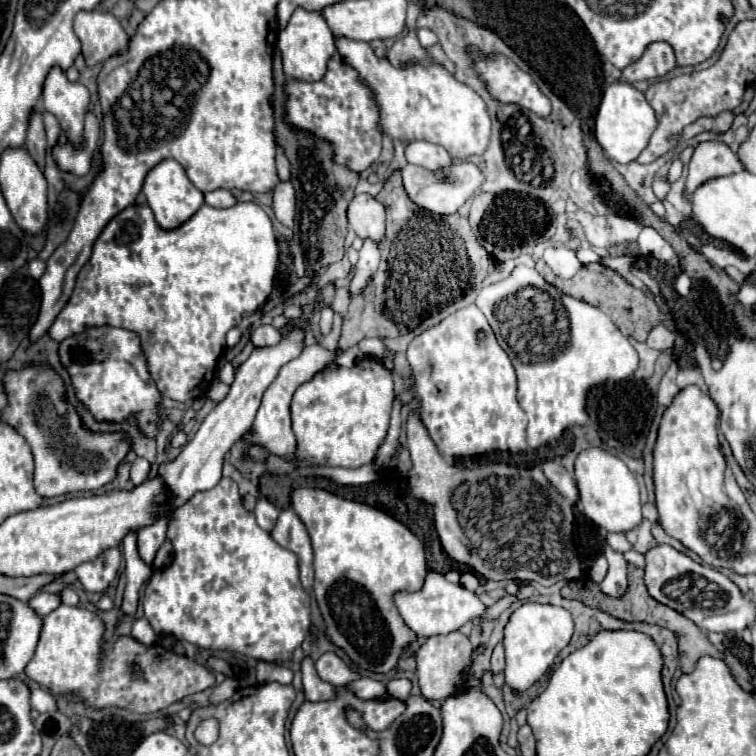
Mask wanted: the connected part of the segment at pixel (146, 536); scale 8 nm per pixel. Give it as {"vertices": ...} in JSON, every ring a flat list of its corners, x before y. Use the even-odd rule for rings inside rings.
{"vertices":[[169,515,159,519,157,523,145,527,139,531,139,555,141,559,151,565,153,557,157,553,157,549,163,545,165,541,165,533,167,533,167,523,169,523]]}

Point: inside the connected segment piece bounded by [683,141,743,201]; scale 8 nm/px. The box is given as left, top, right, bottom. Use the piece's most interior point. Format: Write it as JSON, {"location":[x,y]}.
{"location":[713,159]}

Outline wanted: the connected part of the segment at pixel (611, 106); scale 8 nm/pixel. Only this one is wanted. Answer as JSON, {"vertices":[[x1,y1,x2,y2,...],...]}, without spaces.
{"vertices":[[615,81,604,89,603,101,597,109,593,133,609,161,615,161,615,163,635,161,639,153,645,149,645,145,649,143,649,137,653,135,655,127,657,127,657,119,651,105,645,101,645,95,637,91,633,85]]}

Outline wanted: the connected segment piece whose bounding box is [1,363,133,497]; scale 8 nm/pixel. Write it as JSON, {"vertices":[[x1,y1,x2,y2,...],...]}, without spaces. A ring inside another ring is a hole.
{"vertices":[[51,365,41,367,25,367,21,371,7,369,3,375,3,387,7,395,7,405,1,411,3,421,9,423,19,435,25,437,31,447,35,461,35,491,41,497,57,497,75,491,95,491,117,477,117,467,125,459,125,455,133,449,131,439,125,433,93,433,83,427,75,407,65,397,63,379]]}

